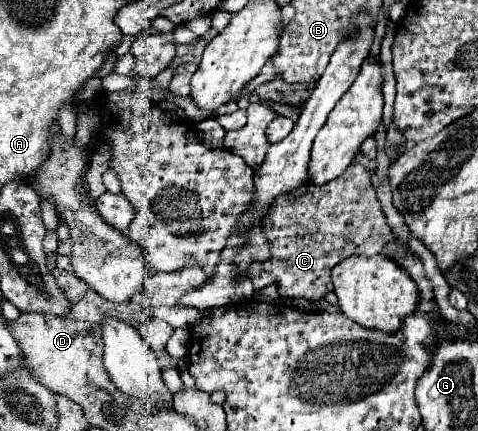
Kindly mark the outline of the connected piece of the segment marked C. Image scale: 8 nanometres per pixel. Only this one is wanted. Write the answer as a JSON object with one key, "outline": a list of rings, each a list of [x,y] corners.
{"outline":[[[356,162],[326,186],[304,182],[298,190],[279,196],[268,210],[262,230],[272,250],[266,262],[250,266],[254,286],[264,288],[274,284],[280,296],[306,300],[322,300],[332,290],[330,272],[338,262],[360,254],[382,254],[386,242],[394,238],[380,210],[370,174]]]}

